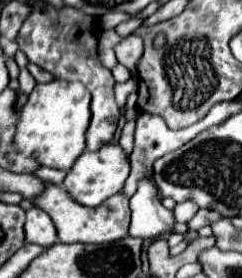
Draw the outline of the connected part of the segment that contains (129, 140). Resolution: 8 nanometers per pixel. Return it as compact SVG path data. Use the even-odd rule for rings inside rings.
M125 122L125 128L123 128L123 134L121 134L121 140L119 140L119 146L131 154L133 150L133 130L135 130L135 122Z

